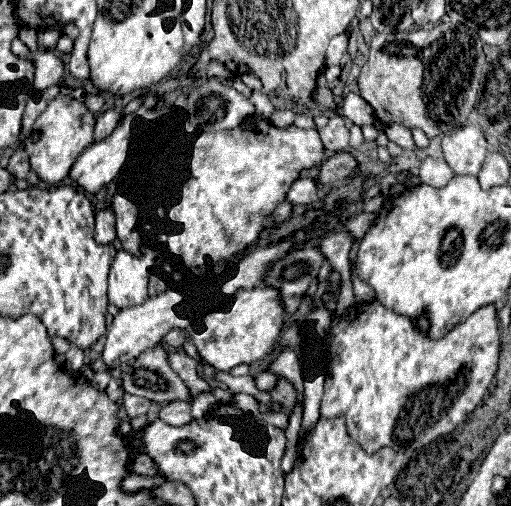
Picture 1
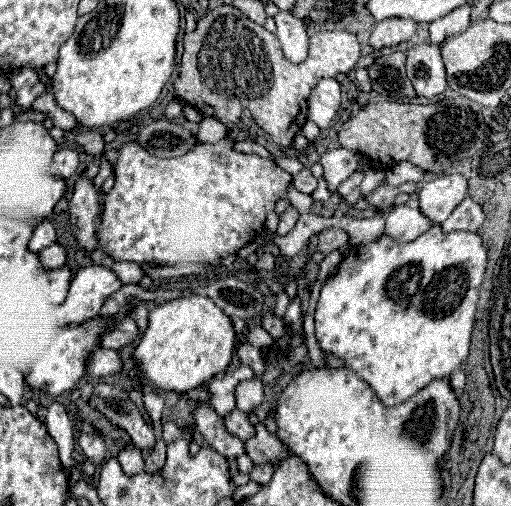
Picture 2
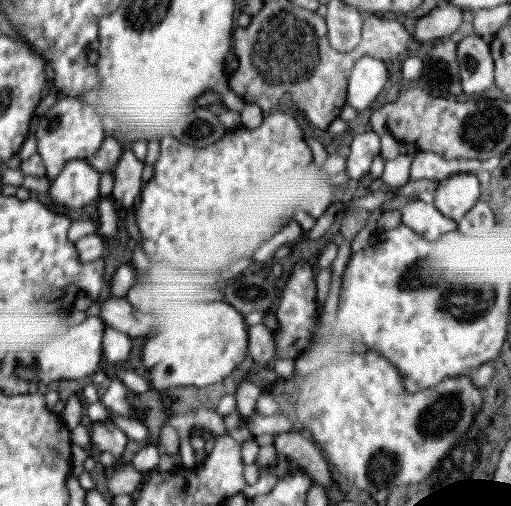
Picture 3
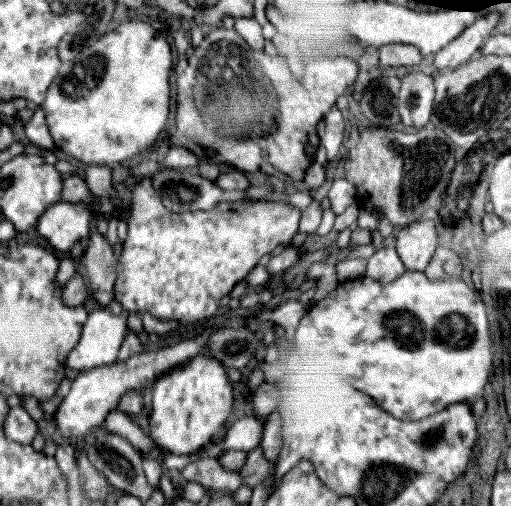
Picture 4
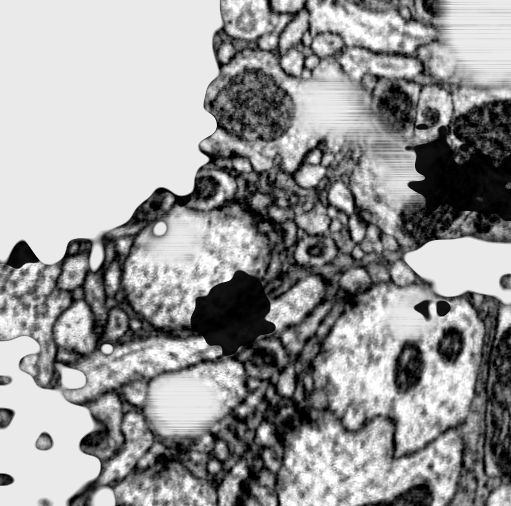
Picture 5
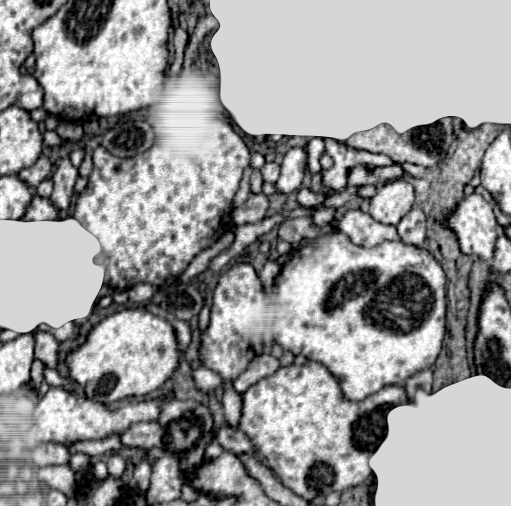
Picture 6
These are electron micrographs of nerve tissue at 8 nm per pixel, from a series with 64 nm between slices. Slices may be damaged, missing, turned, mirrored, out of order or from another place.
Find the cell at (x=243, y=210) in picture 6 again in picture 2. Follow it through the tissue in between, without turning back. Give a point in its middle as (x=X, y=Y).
(x=287, y=221)

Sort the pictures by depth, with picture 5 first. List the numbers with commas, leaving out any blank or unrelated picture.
5, 1, 4, 2, 3, 6

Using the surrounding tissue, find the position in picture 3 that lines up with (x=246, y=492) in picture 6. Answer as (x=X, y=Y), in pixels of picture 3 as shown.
(x=304, y=483)

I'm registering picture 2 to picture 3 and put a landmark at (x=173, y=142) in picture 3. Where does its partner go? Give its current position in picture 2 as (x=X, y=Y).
(x=130, y=152)

